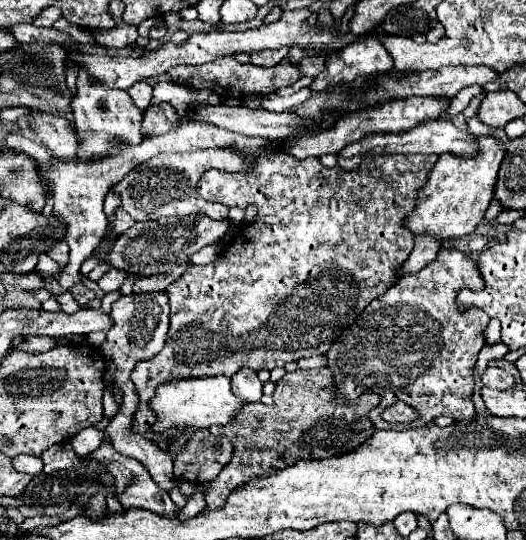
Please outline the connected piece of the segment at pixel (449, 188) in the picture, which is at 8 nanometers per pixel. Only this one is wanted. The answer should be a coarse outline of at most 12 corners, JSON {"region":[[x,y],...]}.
{"region":[[495,136],[473,158],[441,154],[405,226],[467,236],[493,200],[505,156]]}

